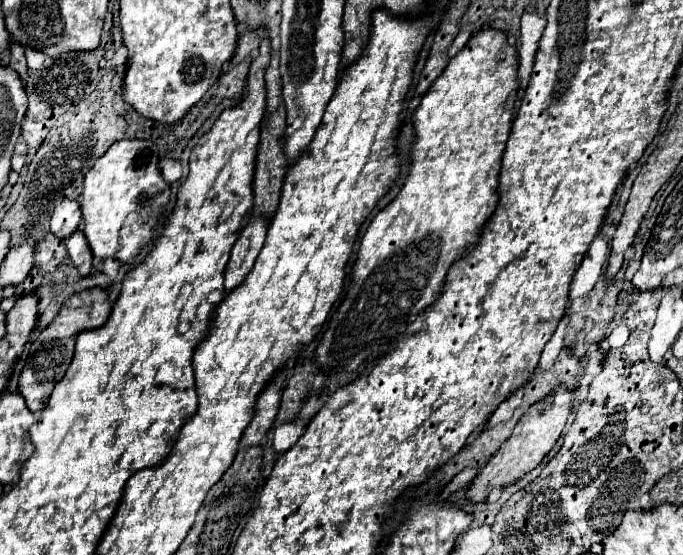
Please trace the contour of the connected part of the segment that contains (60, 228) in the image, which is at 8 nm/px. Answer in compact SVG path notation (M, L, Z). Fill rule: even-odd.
M62 200L56 204L50 218L50 232L58 238L68 238L80 226L82 212L78 200Z

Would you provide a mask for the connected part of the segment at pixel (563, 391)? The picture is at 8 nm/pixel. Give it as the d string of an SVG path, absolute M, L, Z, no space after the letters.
M560 386L560 388L554 390L554 394L550 394L544 400L532 404L528 408L528 412L518 420L512 436L502 444L502 448L490 458L490 462L472 480L472 484L466 492L466 500L472 502L472 504L486 502L494 488L504 488L512 482L522 480L528 472L532 472L544 460L544 456L554 448L556 440L560 438L560 434L564 430L564 424L568 420L570 402L572 402L574 394L576 394L574 390L568 390L568 388Z

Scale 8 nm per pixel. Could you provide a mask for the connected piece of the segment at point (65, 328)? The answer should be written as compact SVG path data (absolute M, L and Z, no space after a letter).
M90 288L84 292L74 294L72 298L68 298L62 306L62 310L58 312L58 316L52 320L52 324L40 332L40 336L30 344L30 352L24 364L24 370L20 374L20 384L18 390L24 396L28 408L32 412L40 412L44 410L44 406L48 404L48 398L54 390L54 386L62 380L62 376L66 374L72 358L74 358L74 346L76 346L76 336L82 330L92 330L92 328L100 328L108 316L110 316L112 304L108 300L108 294L104 288Z

